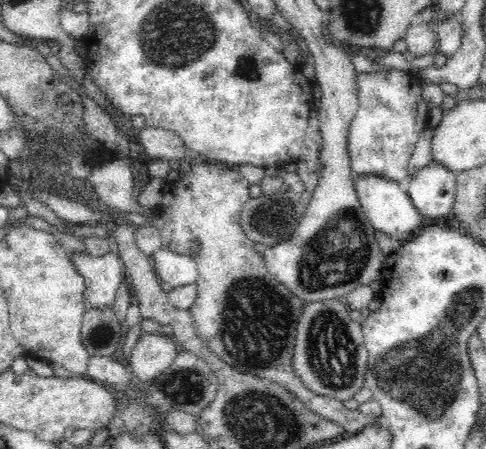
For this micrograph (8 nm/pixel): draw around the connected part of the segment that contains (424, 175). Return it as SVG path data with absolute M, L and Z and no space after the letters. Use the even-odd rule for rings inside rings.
M430 162L410 176L411 182L404 184L404 186L420 214L435 219L440 218L440 216L446 216L453 208L456 198L456 176L457 173L446 169L446 167Z

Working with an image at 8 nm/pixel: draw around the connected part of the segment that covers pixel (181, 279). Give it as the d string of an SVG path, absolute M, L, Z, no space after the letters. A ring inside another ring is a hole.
M160 247L150 257L159 279L168 282L170 286L178 288L186 284L195 284L199 272L190 255L178 254Z

